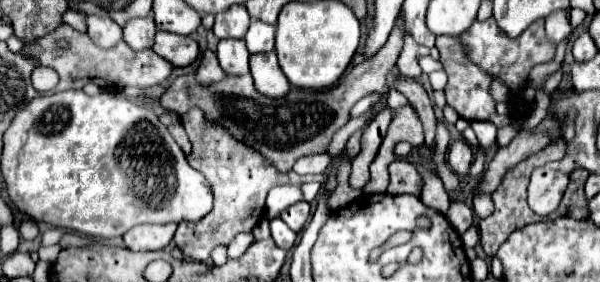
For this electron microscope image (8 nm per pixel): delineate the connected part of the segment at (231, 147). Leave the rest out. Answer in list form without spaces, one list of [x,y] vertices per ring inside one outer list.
[[[191,109],[189,113],[181,115],[181,125],[185,127],[193,151],[187,157],[189,165],[205,175],[205,179],[211,183],[213,189],[213,209],[199,221],[183,221],[179,223],[179,229],[173,237],[175,245],[181,249],[185,259],[209,263],[211,251],[219,245],[229,245],[237,233],[249,233],[259,219],[263,217],[265,209],[265,197],[267,193],[277,185],[303,185],[307,181],[319,181],[325,183],[325,175],[297,175],[291,173],[277,173],[277,169],[267,163],[259,153],[253,149],[243,149],[233,137],[227,137],[223,129],[217,125],[211,125],[203,119],[201,109]]]

